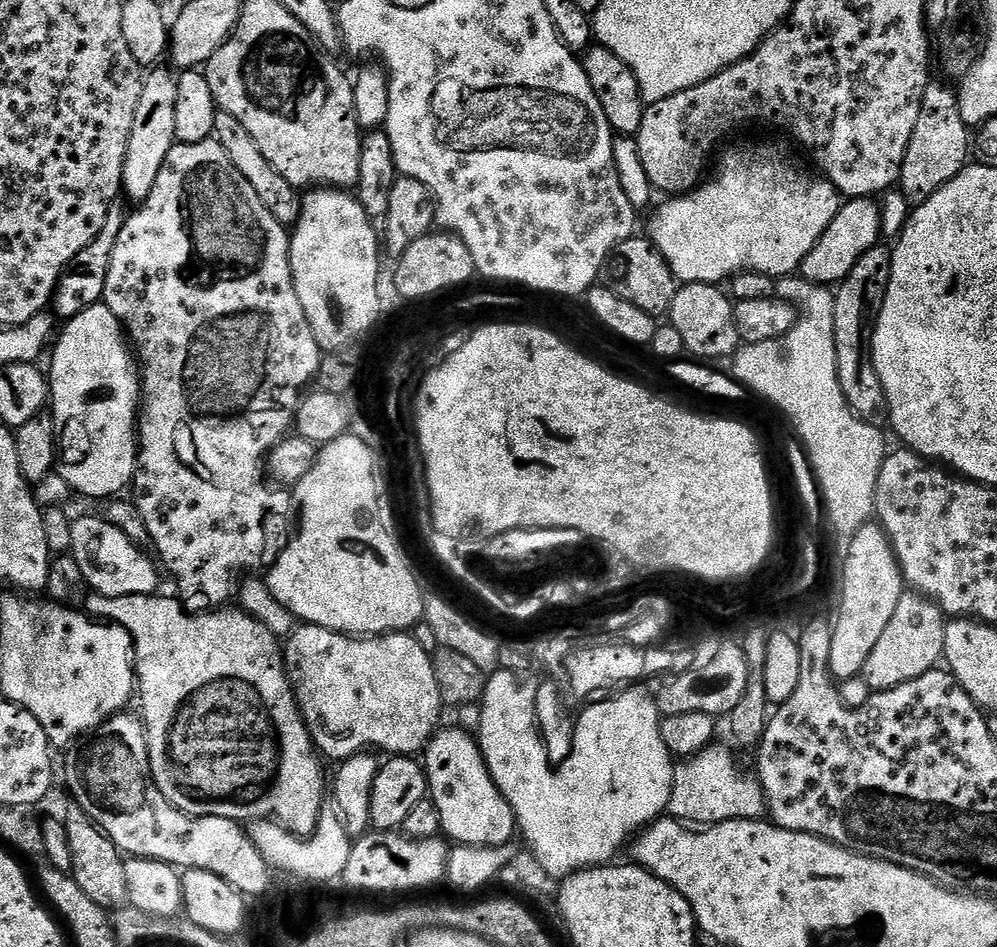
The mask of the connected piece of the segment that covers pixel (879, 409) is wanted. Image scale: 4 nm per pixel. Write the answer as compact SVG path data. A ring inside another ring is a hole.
M877 246L866 250L858 262L854 262L854 270L846 274L846 278L841 280L835 289L834 295L834 346L836 347L836 369L838 370L838 382L842 386L842 394L850 406L853 414L860 419L863 424L869 424L871 428L883 429L886 424L886 405L884 403L884 391L878 378L878 374L872 365L872 353L866 350L872 339L872 332L876 329L876 319L880 316L880 311L886 298L886 290L890 282L892 273L892 253L886 247Z

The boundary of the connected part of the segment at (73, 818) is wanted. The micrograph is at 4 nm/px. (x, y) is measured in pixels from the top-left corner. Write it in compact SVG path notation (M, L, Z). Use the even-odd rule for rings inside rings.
M75 806L69 808L68 816L63 817L63 822L68 835L68 849L72 851L70 874L99 908L119 909L128 900L125 857L116 847L116 843L81 808Z

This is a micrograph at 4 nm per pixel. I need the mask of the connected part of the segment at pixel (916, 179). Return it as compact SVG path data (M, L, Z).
M936 82L929 83L920 99L918 122L914 134L910 134L910 146L906 146L906 158L902 158L902 170L898 181L898 191L915 206L926 202L950 178L954 178L970 163L970 128L964 123L960 108L956 105L957 93Z

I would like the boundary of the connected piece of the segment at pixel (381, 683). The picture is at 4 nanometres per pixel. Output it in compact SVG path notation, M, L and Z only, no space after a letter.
M301 623L293 627L292 635L287 637L286 643L282 648L284 654L284 666L288 674L288 680L292 684L292 693L296 696L296 704L300 708L300 715L304 718L304 725L308 728L308 733L312 736L312 742L325 757L343 762L350 756L356 756L365 750L377 750L388 752L384 754L395 754L398 756L412 756L419 753L427 745L437 731L436 723L440 720L440 701L437 679L432 665L433 657L408 632L390 632L382 636L370 636L367 638L353 638L344 635L343 632L326 630L322 626Z

